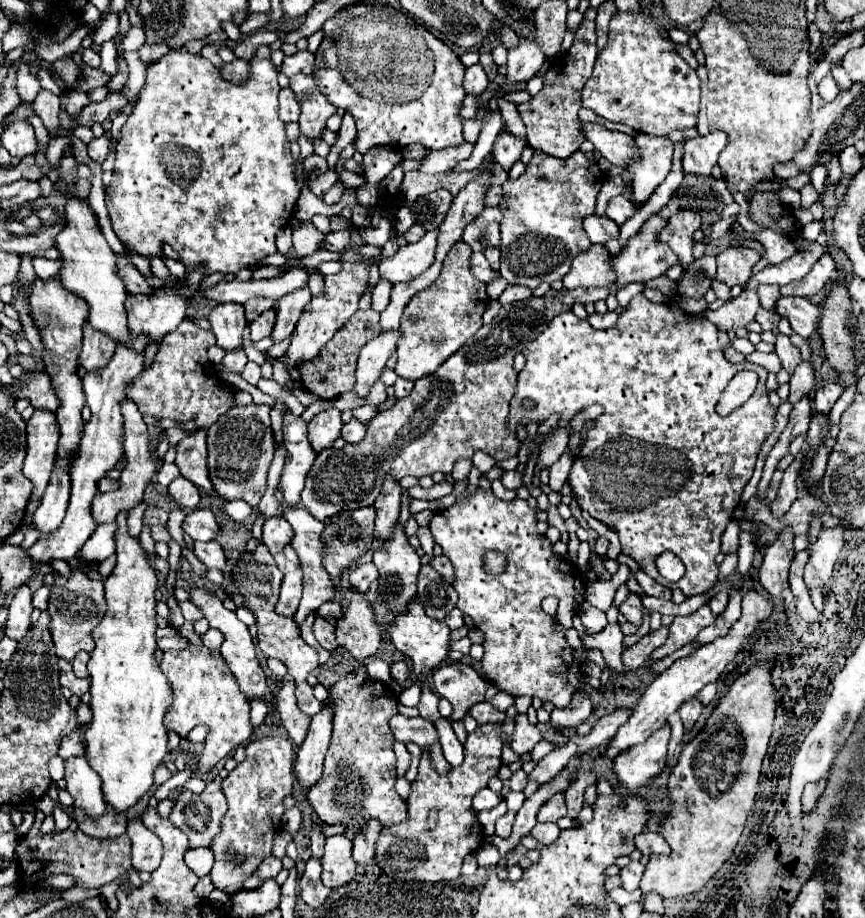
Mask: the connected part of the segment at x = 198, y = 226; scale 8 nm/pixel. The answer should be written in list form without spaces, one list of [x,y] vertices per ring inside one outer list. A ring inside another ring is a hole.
[[[260,46],[248,62],[250,62],[250,72],[240,84],[226,82],[220,76],[220,72],[216,70],[216,66],[212,66],[212,62],[204,60],[202,56],[188,54],[184,48],[182,50],[172,50],[166,56],[158,58],[156,62],[146,66],[146,82],[140,88],[136,104],[132,106],[132,114],[128,116],[126,124],[122,126],[120,140],[118,140],[118,152],[116,152],[114,178],[112,178],[112,182],[106,190],[106,206],[108,206],[110,220],[112,220],[116,236],[120,238],[122,244],[134,248],[144,258],[148,258],[152,254],[158,256],[160,254],[160,244],[168,244],[182,256],[182,264],[186,268],[196,268],[196,266],[202,264],[208,274],[214,274],[214,272],[236,274],[238,270],[248,268],[250,264],[256,264],[264,256],[270,256],[270,254],[276,252],[276,244],[274,244],[276,232],[280,228],[288,226],[288,222],[292,220],[296,200],[300,196],[302,186],[294,178],[294,158],[290,154],[290,144],[288,144],[288,138],[286,138],[284,122],[278,118],[278,92],[280,92],[280,86],[278,86],[278,78],[276,78],[278,74],[276,74],[274,66],[270,64],[270,48]]]

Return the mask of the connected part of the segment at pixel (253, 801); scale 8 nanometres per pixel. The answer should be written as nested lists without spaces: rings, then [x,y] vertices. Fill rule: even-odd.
[[[269,736],[254,740],[252,744],[246,744],[246,760],[222,782],[222,790],[228,798],[228,812],[216,840],[208,846],[214,852],[210,878],[218,890],[226,894],[240,892],[244,880],[256,872],[266,856],[272,854],[274,836],[282,828],[282,802],[292,792],[294,784],[294,758],[294,744],[288,738]]]

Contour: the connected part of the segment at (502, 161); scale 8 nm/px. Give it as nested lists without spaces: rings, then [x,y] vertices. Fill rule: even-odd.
[[[504,130],[504,132],[498,134],[492,152],[494,152],[496,162],[498,162],[504,170],[510,170],[510,166],[512,166],[516,160],[520,160],[520,154],[522,154],[524,146],[526,146],[524,140],[516,138],[516,136],[512,136],[510,132]]]

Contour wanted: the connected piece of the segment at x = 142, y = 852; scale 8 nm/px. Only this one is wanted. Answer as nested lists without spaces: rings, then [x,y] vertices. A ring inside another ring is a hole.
[[[140,822],[128,824],[128,836],[132,840],[132,866],[138,872],[154,872],[162,860],[160,838]]]

